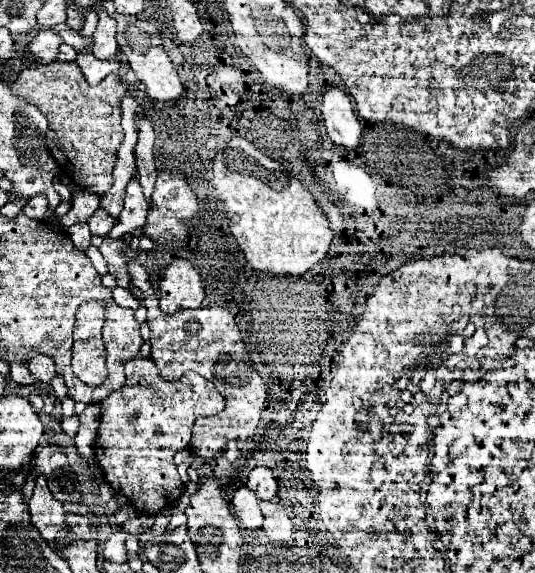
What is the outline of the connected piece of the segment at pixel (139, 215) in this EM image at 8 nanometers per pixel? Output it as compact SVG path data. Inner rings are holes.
M132 180L126 186L124 208L122 208L122 212L118 216L118 224L112 228L110 236L122 238L122 236L130 234L134 228L144 228L146 214L148 214L148 200L144 198L142 186L136 180Z

